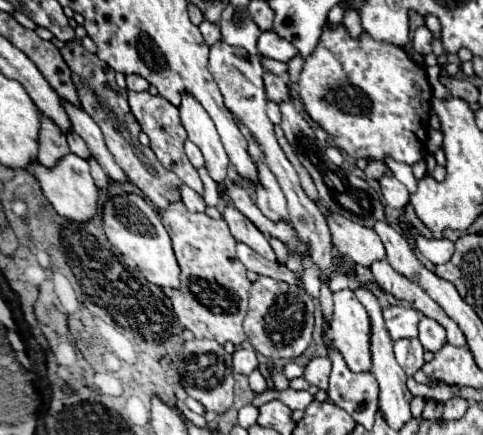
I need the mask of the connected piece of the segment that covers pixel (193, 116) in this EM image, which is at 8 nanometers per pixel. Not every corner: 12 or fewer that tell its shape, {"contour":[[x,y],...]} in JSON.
{"contour":[[192,95],[180,105],[188,139],[210,177],[226,183],[230,159],[210,115]]}

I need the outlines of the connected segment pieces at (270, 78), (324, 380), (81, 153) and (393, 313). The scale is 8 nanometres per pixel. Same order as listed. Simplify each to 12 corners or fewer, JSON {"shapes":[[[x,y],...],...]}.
{"shapes":[[[266,73],[266,95],[276,105],[290,101],[286,81]],[[328,357],[312,359],[304,379],[326,391],[332,363]],[[68,133],[70,151],[82,159],[92,157],[84,139],[76,133]],[[384,307],[394,341],[418,337],[420,315],[412,307]]]}

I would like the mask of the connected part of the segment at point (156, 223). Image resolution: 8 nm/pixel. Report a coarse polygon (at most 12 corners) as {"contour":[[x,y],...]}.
{"contour":[[142,197],[104,205],[108,241],[160,289],[180,265],[160,213]]}

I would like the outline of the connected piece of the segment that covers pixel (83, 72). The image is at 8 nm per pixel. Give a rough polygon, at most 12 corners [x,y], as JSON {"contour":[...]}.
{"contour":[[78,41],[62,57],[84,111],[130,181],[156,209],[182,181],[150,147],[114,71]]}

